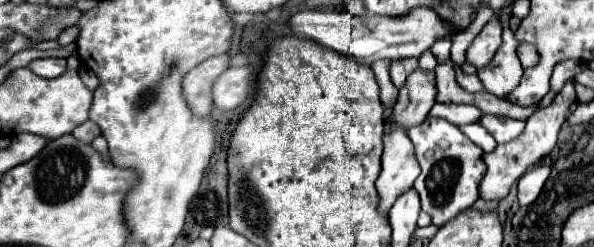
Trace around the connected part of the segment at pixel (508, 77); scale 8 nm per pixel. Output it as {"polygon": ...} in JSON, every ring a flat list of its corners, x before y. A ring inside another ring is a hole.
{"polygon":[[506,31,504,43,498,49,496,57,492,59,492,63,478,69,478,77,484,83,484,89,494,93,496,97,506,99,516,89,516,83,520,83,520,75,524,71,518,61,516,47,518,47,516,37,510,31]]}

